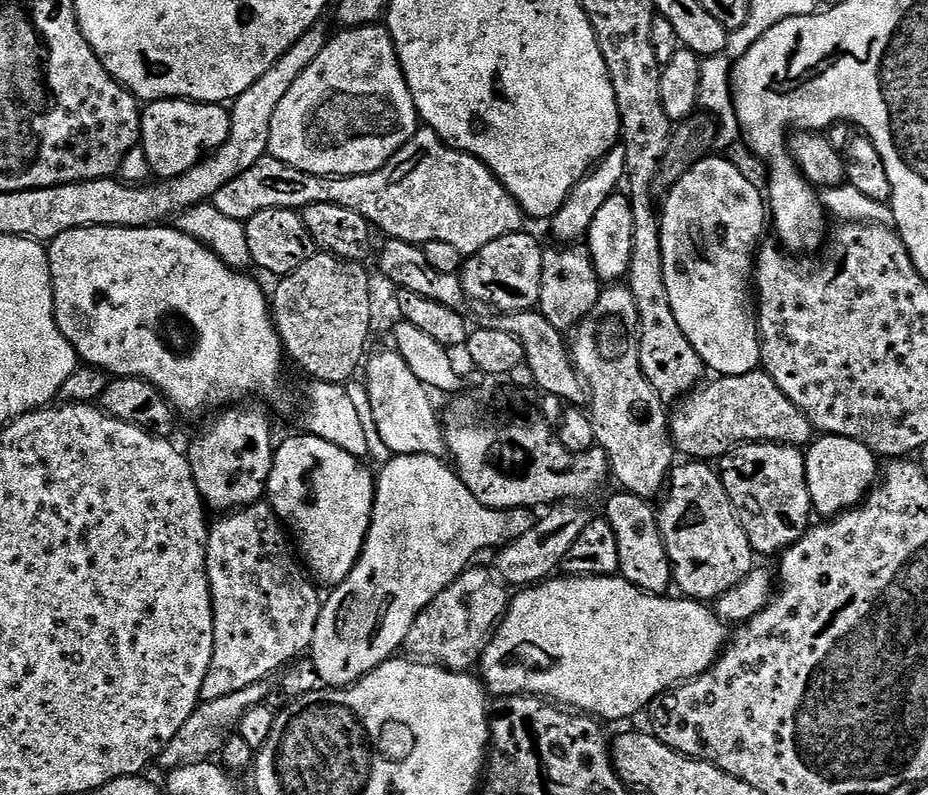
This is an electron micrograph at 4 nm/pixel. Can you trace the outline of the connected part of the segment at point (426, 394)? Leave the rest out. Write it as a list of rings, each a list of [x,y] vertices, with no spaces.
[[[374,352],[367,357],[362,380],[368,386],[370,407],[374,409],[374,422],[378,425],[382,442],[390,446],[393,456],[433,456],[447,461],[448,444],[444,440],[441,417],[438,412],[436,416],[436,408],[432,405],[433,393],[414,378],[399,352]]]

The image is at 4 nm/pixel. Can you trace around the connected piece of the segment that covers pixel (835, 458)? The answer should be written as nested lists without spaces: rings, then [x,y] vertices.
[[[817,435],[804,452],[806,482],[815,515],[820,518],[831,518],[855,508],[878,483],[882,468],[876,463],[878,463],[876,453],[862,446],[862,442],[854,438]]]

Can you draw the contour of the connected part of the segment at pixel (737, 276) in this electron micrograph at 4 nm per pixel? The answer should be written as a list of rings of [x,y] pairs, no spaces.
[[[705,155],[677,184],[671,185],[672,240],[670,236],[670,259],[664,265],[664,281],[674,318],[678,318],[682,334],[690,338],[690,346],[698,350],[705,365],[721,376],[741,376],[761,367],[760,326],[754,303],[754,257],[764,232],[766,200],[761,189],[759,192],[730,161],[712,155]]]

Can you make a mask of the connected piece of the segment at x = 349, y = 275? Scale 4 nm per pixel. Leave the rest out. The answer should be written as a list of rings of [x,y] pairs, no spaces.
[[[317,251],[316,255],[311,256],[306,262],[302,262],[302,266],[298,266],[298,270],[294,270],[290,275],[283,277],[279,281],[280,284],[276,288],[276,293],[270,296],[270,311],[272,314],[272,323],[276,326],[276,332],[280,335],[281,342],[284,343],[284,350],[289,361],[292,360],[304,372],[312,375],[313,381],[322,384],[343,384],[347,385],[353,379],[352,376],[361,371],[362,365],[366,360],[368,348],[368,335],[372,332],[372,280],[368,277],[368,272],[364,269],[363,263],[355,260],[343,260],[337,256],[332,256],[328,252]]]

